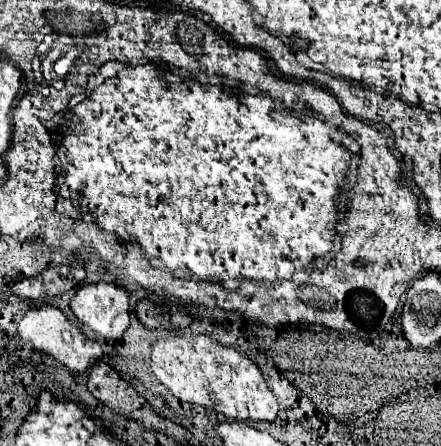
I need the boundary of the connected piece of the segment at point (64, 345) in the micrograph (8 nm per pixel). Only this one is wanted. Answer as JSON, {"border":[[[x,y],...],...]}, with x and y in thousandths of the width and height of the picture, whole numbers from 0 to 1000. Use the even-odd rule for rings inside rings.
{"border":[[[95,686],[86,695],[63,695],[59,709],[41,726],[41,753],[59,767],[68,767],[91,789],[109,794],[141,821],[150,821],[159,834],[195,834],[218,816],[218,807],[231,803],[231,780],[218,762],[195,758],[177,735],[168,735],[145,704],[122,686]]]}

